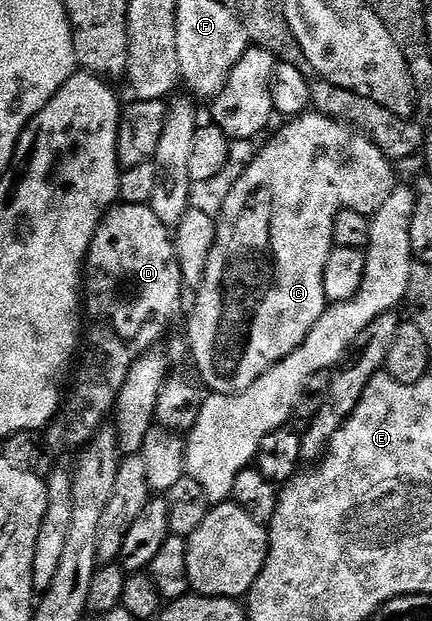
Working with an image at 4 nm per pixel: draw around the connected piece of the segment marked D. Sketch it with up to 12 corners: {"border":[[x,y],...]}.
{"border":[[116,204],[85,262],[79,374],[45,430],[82,450],[183,309],[175,242]]}

